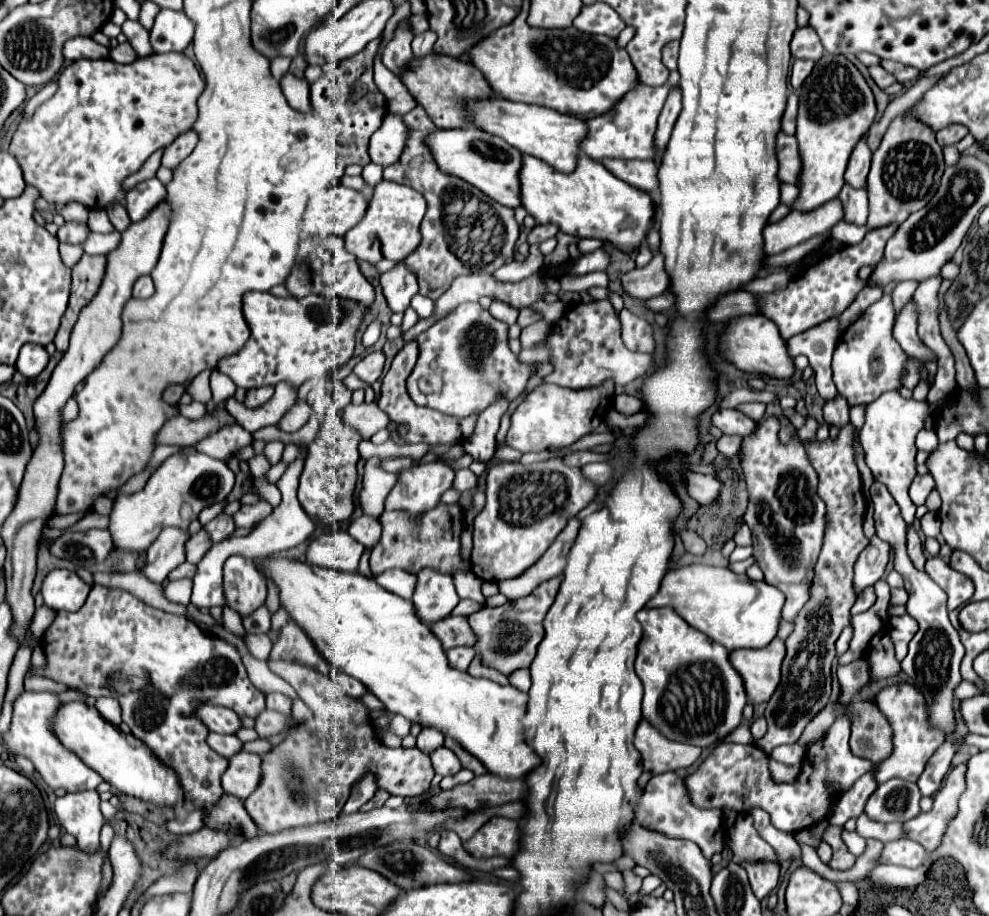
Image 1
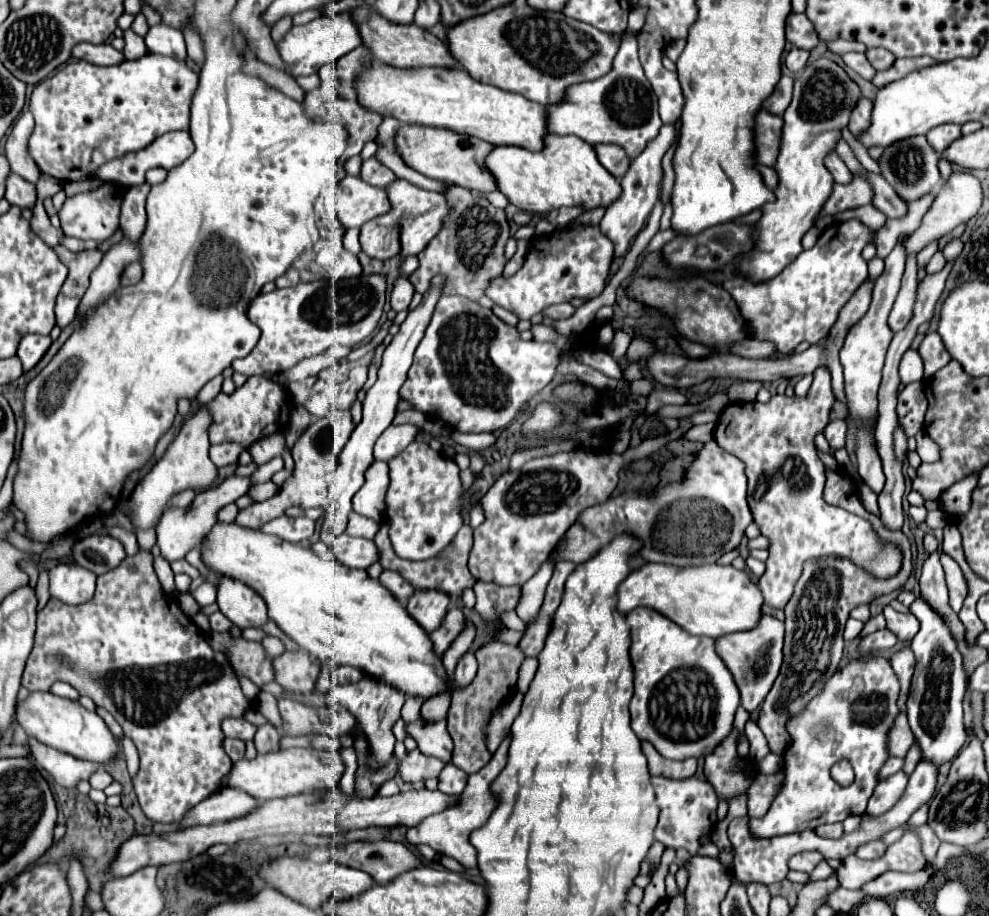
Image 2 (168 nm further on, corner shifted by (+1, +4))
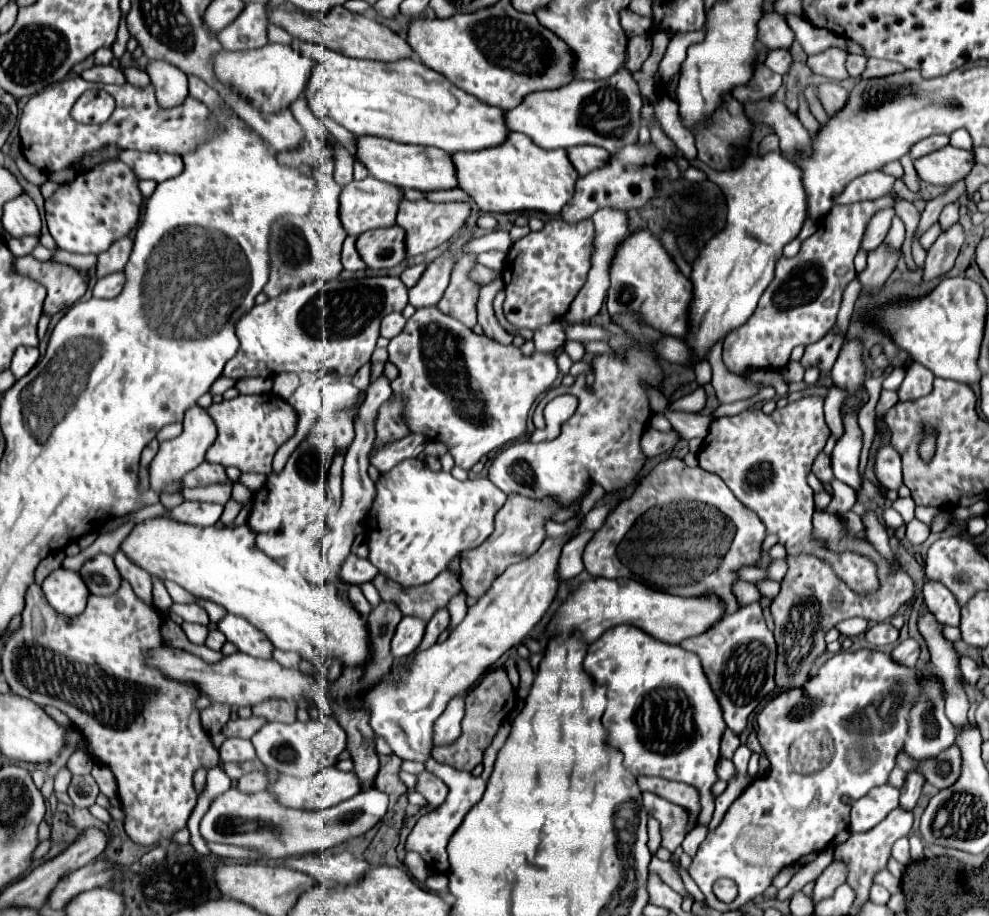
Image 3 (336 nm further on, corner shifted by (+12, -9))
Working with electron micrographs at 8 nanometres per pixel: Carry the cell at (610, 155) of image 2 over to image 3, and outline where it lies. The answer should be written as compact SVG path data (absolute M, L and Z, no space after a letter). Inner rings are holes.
M585 144L585 146L567 148L567 156L579 174L587 174L589 170L595 170L595 166L601 166L609 156L609 152L599 146Z

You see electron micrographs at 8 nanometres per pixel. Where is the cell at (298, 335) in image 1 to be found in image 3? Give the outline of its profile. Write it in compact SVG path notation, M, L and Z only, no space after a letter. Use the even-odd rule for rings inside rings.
M373 276L373 278L351 278L351 280L333 280L333 282L313 282L297 290L287 290L277 298L267 300L265 304L253 306L237 326L235 334L241 342L239 354L235 354L223 376L241 380L241 378L273 378L279 372L293 373L299 378L299 372L308 372L316 376L321 368L335 368L343 376L353 376L363 364L371 360L379 338L379 324L383 316L391 312L401 312L407 304L407 286L397 276Z

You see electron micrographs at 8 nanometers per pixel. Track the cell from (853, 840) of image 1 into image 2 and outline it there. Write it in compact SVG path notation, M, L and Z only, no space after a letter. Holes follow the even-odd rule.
M872 841L872 843L860 845L860 849L856 851L856 855L858 855L860 859L876 859L876 857L880 857L880 855L884 853L884 849L886 849L884 843L880 843L880 841Z

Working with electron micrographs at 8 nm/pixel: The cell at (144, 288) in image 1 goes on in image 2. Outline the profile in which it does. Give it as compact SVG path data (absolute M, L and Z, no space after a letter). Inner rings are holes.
M134 263L134 265L128 265L126 267L126 273L122 275L122 285L136 285L140 279L142 279L142 265L140 263Z

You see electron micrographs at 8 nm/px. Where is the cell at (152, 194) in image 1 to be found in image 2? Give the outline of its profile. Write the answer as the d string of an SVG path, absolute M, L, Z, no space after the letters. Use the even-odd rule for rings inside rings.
M136 185L128 187L122 197L122 209L120 209L120 227L124 229L126 237L142 237L146 229L146 195L150 191L150 185Z

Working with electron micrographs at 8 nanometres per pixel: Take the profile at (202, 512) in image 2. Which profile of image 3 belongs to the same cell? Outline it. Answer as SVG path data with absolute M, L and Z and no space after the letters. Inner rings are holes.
M183 502L171 510L171 518L185 522L185 524L197 524L197 526L211 526L221 518L223 506L211 504L211 502Z

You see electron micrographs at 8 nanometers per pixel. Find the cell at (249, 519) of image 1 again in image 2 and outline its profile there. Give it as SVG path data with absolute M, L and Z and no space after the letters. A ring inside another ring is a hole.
M332 409L328 415L324 415L322 419L314 421L306 433L294 443L292 447L292 455L294 455L294 473L292 477L282 485L282 489L278 491L276 497L262 501L262 503L252 503L250 507L242 509L236 517L236 525L240 527L248 527L248 529L258 529L264 523L268 523L270 519L278 517L284 513L286 507L290 505L298 505L302 509L308 507L326 507L328 505L328 479L330 473L334 471L338 457L346 445L346 441L350 439L352 431L356 429L356 423L350 415L350 411L342 411L342 409Z

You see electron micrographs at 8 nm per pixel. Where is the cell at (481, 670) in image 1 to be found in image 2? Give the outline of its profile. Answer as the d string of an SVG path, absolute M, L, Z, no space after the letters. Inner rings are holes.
M490 641L476 651L476 659L478 659L478 673L474 681L462 691L456 691L452 695L452 705L448 711L448 733L454 739L452 763L464 769L466 773L478 773L492 757L484 743L486 719L490 717L492 709L496 709L502 703L502 699L506 699L506 695L514 691L518 679L518 667L524 661L524 655L522 651L518 651L516 645Z

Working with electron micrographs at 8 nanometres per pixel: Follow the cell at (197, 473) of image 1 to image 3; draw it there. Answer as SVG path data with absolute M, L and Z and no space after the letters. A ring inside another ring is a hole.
M191 406L185 412L185 420L183 420L183 432L181 436L173 438L173 440L165 440L159 446L157 456L151 462L151 488L157 492L163 492L163 488L169 482L181 480L187 472L195 470L203 460L205 460L205 452L209 450L209 446L213 446L213 442L217 440L217 426L213 422L213 418L207 414L205 408L201 406Z

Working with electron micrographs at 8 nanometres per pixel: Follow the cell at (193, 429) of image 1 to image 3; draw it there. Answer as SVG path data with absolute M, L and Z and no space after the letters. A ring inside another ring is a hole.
M271 392L223 400L221 404L211 404L207 412L219 428L219 438L209 448L205 460L211 464L221 464L225 468L235 466L241 472L269 474L277 448L285 444L297 428L297 412L281 396L275 396Z

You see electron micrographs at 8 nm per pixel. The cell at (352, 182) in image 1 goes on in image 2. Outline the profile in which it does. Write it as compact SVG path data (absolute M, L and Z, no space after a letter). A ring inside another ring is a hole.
M370 157L368 161L362 163L360 179L366 181L368 185L372 185L372 187L386 187L388 181L396 179L396 175L392 171L388 171L386 167L382 167L380 161L376 161L374 157Z

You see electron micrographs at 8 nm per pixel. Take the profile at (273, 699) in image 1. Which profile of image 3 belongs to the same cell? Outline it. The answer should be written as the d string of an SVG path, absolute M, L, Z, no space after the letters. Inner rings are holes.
M321 716L319 720L309 720L305 724L303 722L293 722L293 724L271 722L271 724L265 724L251 738L251 742L253 742L255 750L257 750L257 758L269 770L277 770L279 774L297 776L297 778L311 778L319 770L337 764L339 754L345 750L347 734L337 724L335 718Z

